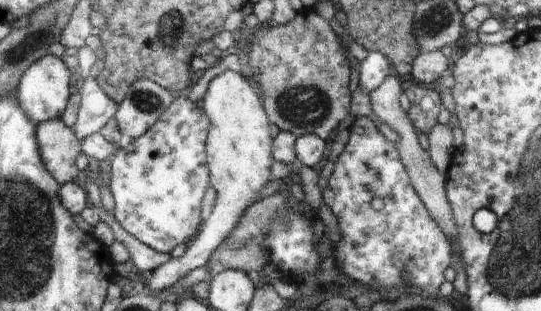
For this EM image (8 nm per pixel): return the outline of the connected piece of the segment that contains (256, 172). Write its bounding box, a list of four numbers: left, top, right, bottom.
[148,71,272,291]

